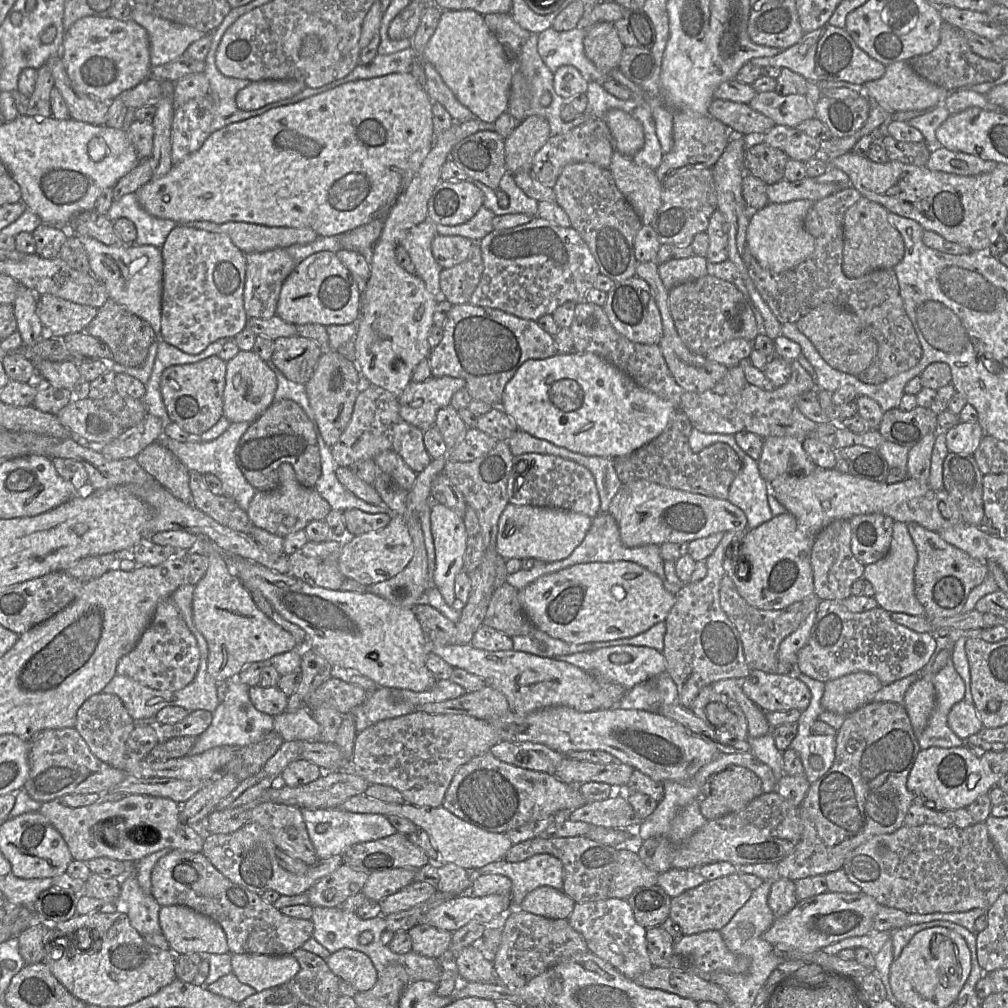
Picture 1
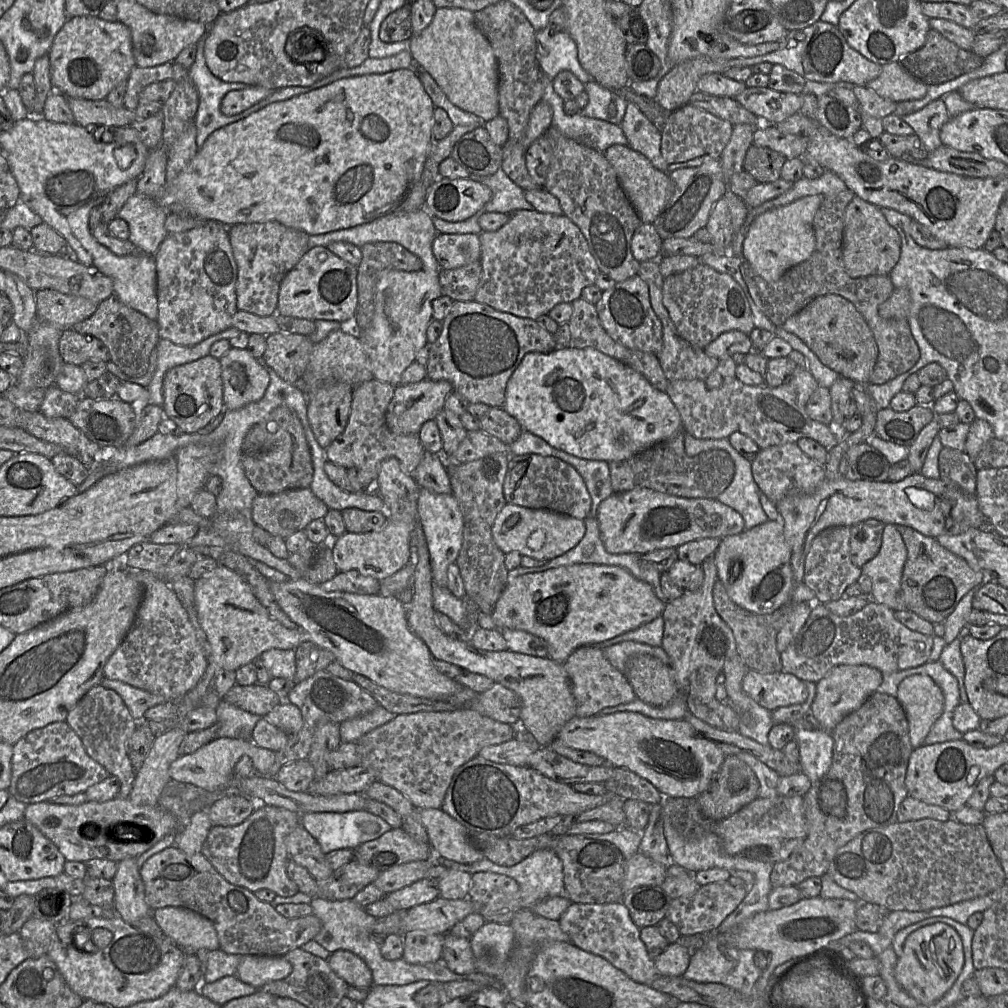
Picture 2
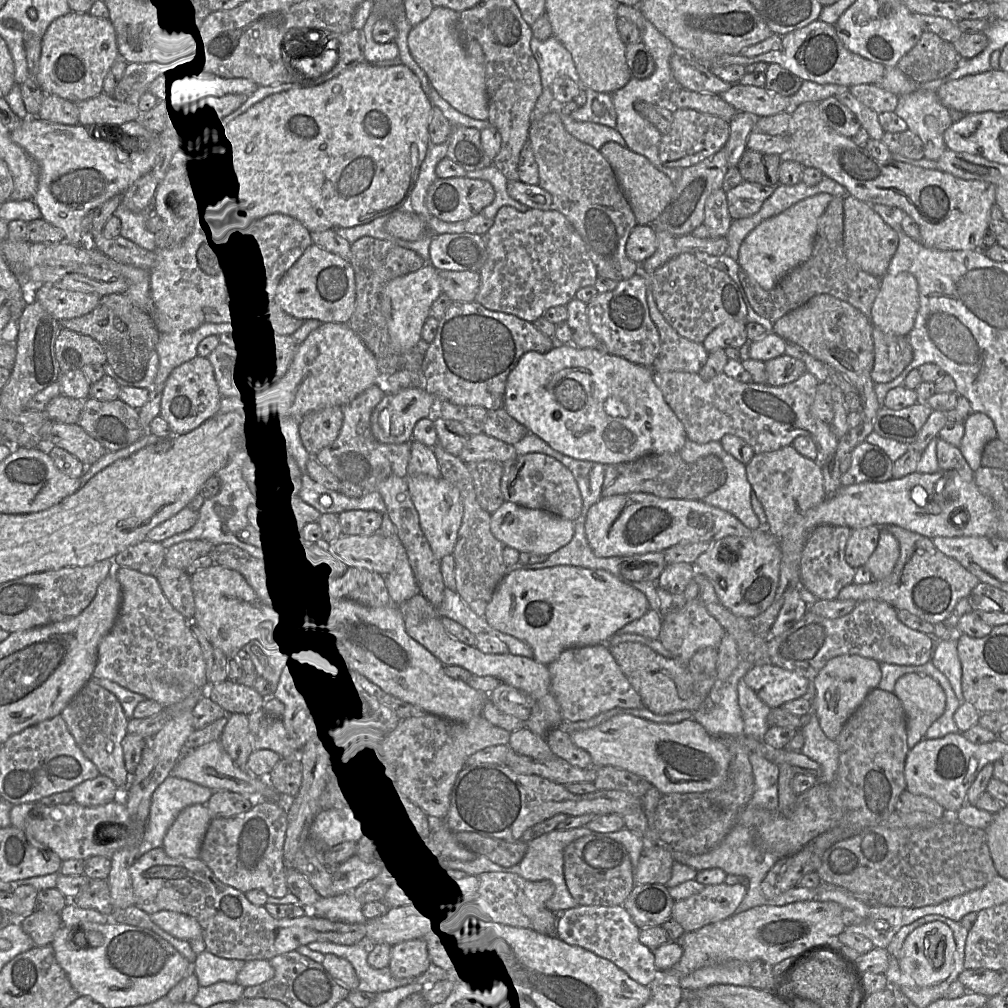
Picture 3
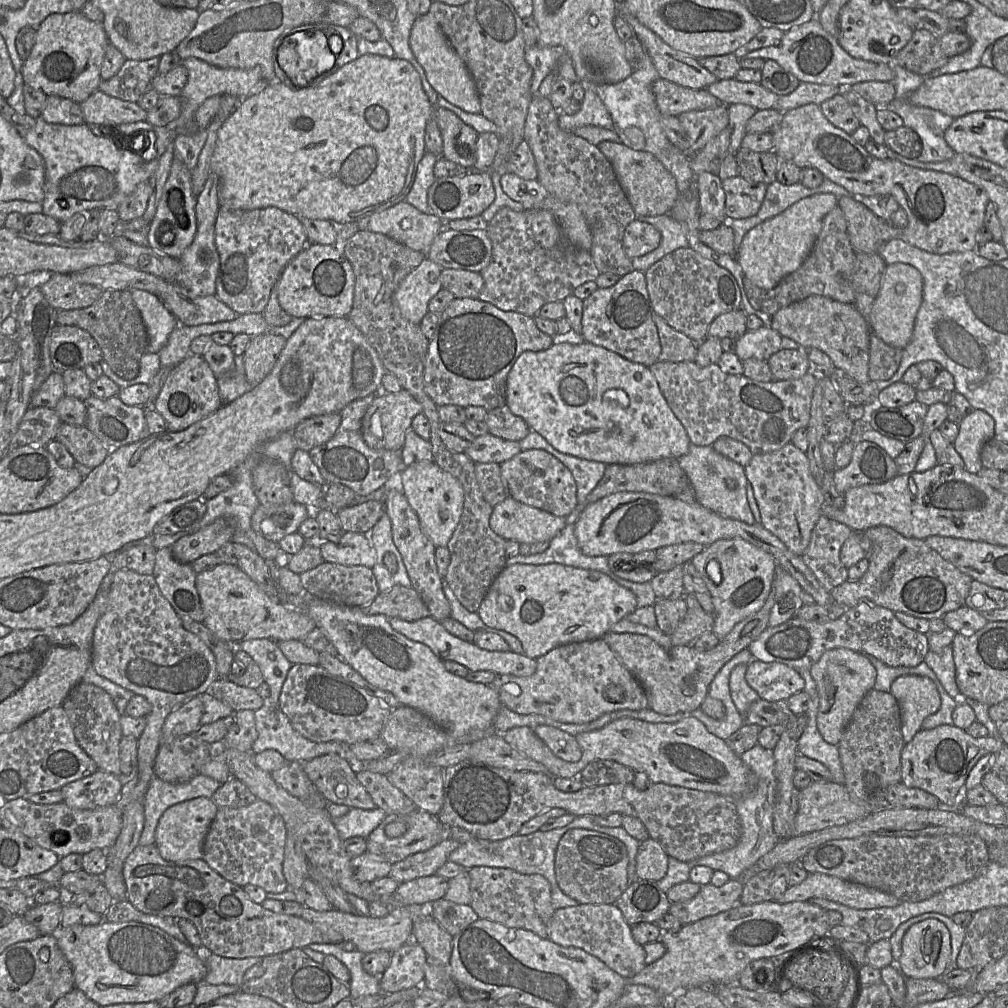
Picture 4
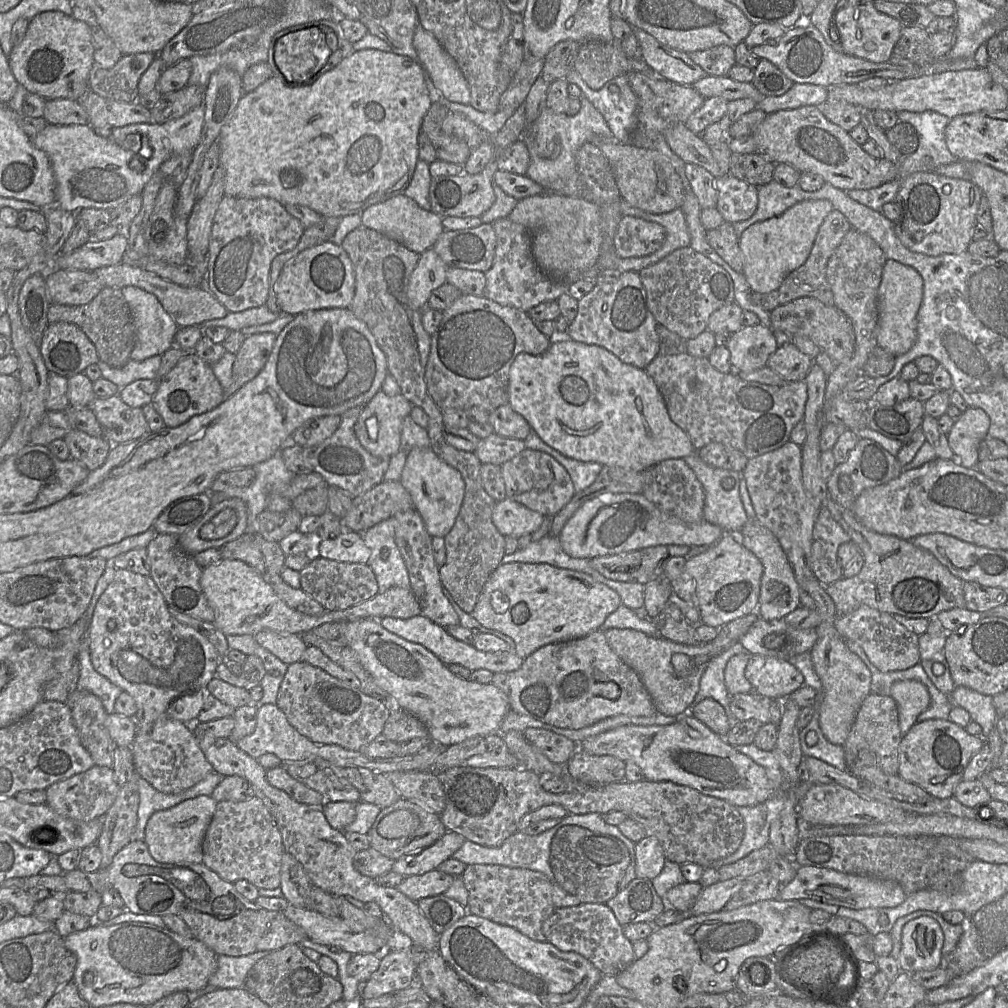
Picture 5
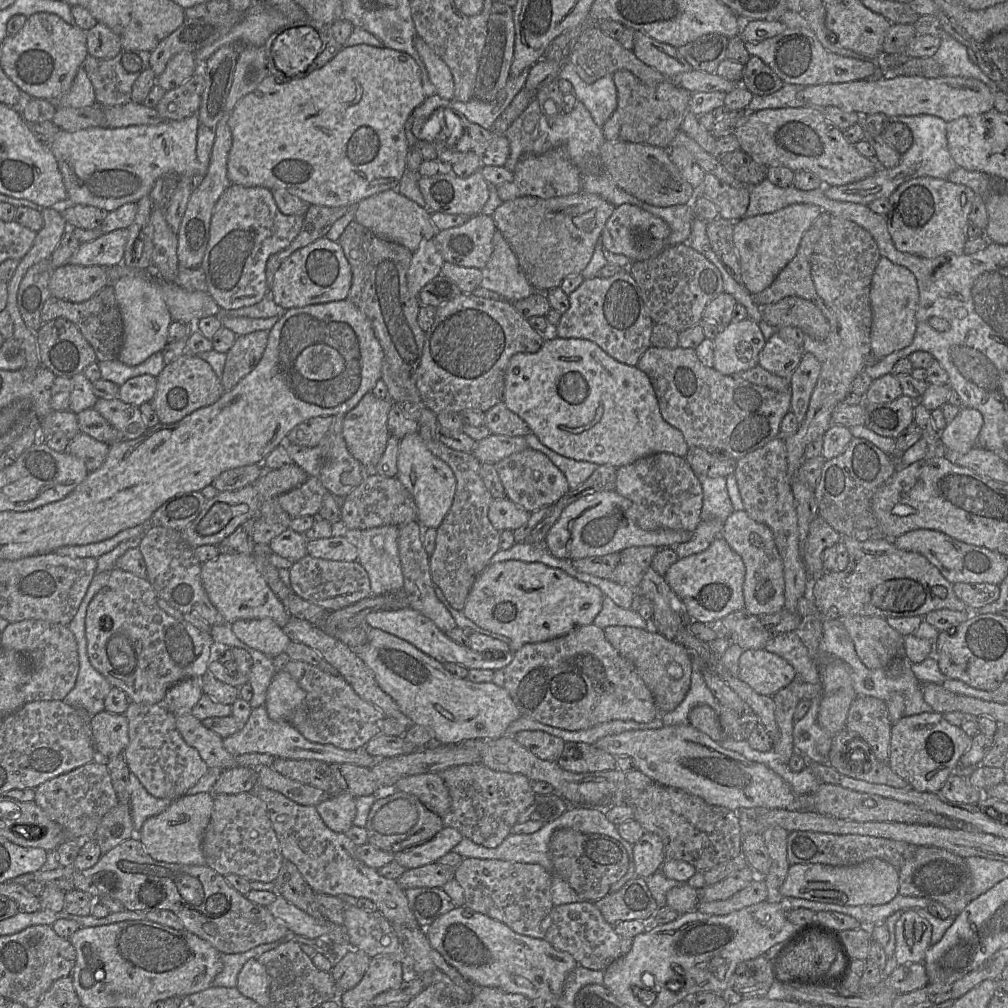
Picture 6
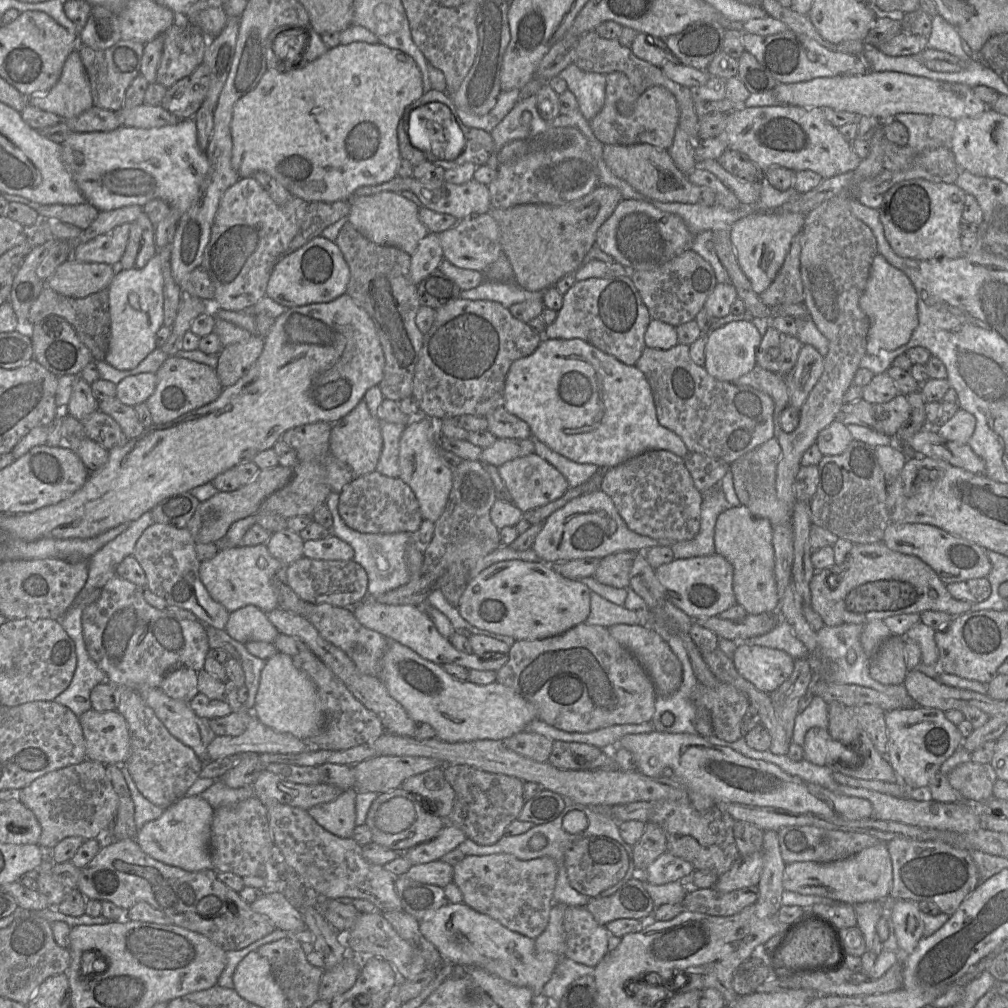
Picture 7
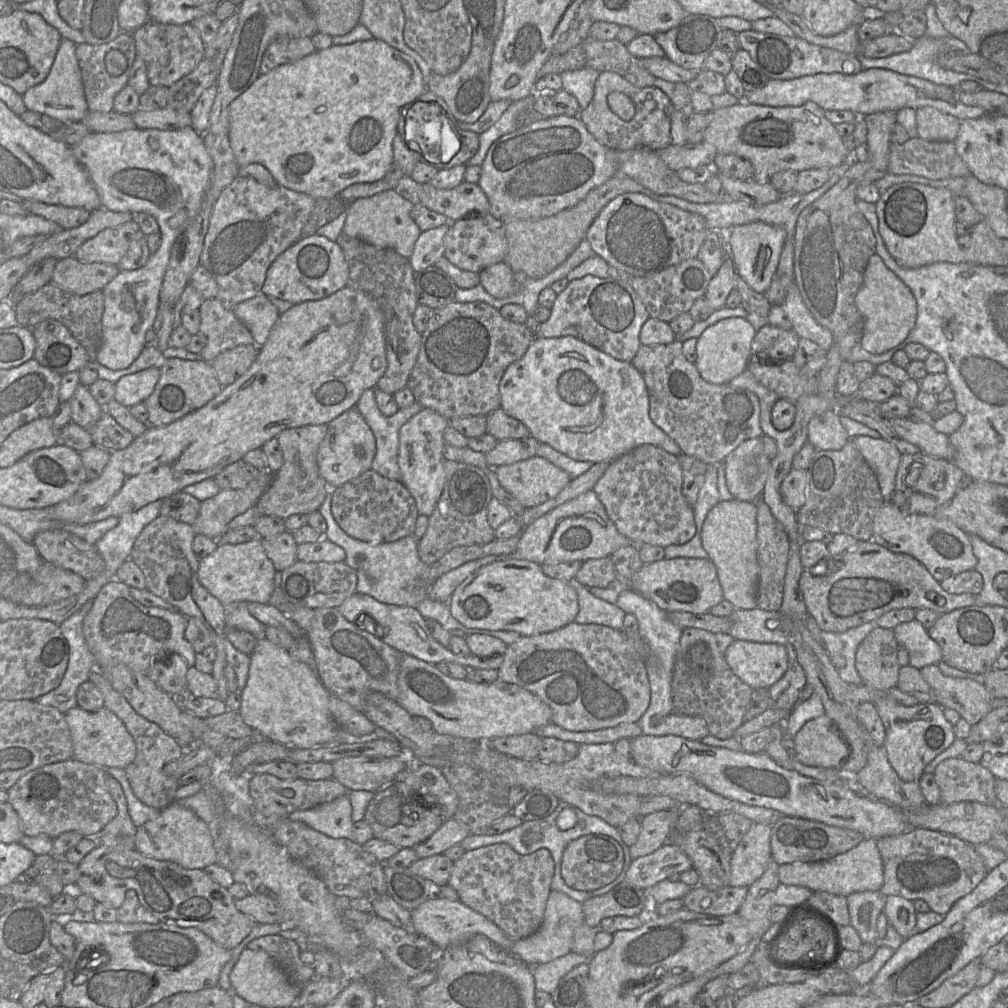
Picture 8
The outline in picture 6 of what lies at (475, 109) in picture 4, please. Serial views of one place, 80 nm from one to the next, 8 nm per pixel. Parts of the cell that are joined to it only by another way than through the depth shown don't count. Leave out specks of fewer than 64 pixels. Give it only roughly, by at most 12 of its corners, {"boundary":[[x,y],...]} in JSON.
{"boundary":[[417,35],[414,46],[436,93],[452,100],[448,65]]}

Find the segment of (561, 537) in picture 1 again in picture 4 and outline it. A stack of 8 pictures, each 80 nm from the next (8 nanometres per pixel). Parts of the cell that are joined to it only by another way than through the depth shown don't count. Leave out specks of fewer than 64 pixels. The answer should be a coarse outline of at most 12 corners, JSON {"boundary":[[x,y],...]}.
{"boundary":[[510,497],[494,506],[490,527],[520,544],[551,541],[566,525]]}

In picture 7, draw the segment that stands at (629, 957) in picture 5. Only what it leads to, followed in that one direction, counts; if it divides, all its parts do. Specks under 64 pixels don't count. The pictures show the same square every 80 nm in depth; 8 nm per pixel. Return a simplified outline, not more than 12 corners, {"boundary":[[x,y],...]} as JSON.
{"boundary":[[586,907],[564,913],[564,956],[595,967],[609,932]]}

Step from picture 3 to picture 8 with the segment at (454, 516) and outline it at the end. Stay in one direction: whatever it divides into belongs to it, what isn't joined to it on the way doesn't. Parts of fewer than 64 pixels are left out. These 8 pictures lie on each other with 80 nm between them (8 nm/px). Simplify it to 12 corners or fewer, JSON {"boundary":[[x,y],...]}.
{"boundary":[[422,408],[399,431],[402,483],[419,515],[444,488],[449,421]]}

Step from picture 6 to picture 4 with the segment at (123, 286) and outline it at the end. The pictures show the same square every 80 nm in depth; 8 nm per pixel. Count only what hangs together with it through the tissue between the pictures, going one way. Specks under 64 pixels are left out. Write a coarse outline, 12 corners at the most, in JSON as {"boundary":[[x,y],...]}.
{"boundary":[[130,292],[148,333],[146,353],[167,344],[178,321],[155,294]]}

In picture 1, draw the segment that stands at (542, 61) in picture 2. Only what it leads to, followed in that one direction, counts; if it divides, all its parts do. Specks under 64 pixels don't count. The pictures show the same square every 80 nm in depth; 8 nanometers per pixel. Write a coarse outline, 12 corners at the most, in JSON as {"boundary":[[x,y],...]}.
{"boundary":[[586,27],[538,33],[538,53],[554,73],[571,65],[588,81],[614,79],[644,90],[620,68],[600,71],[585,55]]}

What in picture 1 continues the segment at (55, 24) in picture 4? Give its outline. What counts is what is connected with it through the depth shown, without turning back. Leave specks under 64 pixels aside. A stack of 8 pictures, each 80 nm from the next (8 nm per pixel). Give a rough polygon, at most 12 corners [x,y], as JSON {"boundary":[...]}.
{"boundary":[[88,16],[61,58],[81,92],[110,102],[145,81],[148,32]]}

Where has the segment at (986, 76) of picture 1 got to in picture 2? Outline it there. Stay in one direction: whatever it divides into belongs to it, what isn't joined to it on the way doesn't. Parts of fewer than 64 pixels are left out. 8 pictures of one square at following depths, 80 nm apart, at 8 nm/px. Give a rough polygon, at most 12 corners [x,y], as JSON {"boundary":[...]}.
{"boundary":[[930,29],[898,60],[927,85],[980,67],[983,58]]}

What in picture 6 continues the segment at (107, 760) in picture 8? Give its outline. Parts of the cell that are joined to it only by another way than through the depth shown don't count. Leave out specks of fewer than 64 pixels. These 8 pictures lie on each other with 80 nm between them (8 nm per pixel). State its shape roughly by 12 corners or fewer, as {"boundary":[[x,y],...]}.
{"boundary":[[104,710],[90,726],[98,759],[123,754],[129,743],[124,714]]}

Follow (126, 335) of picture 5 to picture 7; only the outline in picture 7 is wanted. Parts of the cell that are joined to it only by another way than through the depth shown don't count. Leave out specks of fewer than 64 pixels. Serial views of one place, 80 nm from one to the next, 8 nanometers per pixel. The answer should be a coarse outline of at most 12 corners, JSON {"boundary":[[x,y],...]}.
{"boundary":[[45,286],[28,323],[64,318],[105,359],[111,338],[108,288],[72,298]]}

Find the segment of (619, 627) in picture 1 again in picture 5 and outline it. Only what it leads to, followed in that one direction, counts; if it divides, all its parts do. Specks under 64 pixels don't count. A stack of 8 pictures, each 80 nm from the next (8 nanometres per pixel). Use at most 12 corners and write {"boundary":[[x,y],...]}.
{"boundary":[[501,564],[470,613],[540,647],[600,629],[622,604],[591,575]]}

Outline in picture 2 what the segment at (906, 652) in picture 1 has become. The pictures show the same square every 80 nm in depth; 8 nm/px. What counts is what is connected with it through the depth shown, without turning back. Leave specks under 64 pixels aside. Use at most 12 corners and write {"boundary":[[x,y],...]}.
{"boundary":[[873,600],[845,617],[816,602],[780,652],[816,683],[839,665],[929,661],[932,636]]}

